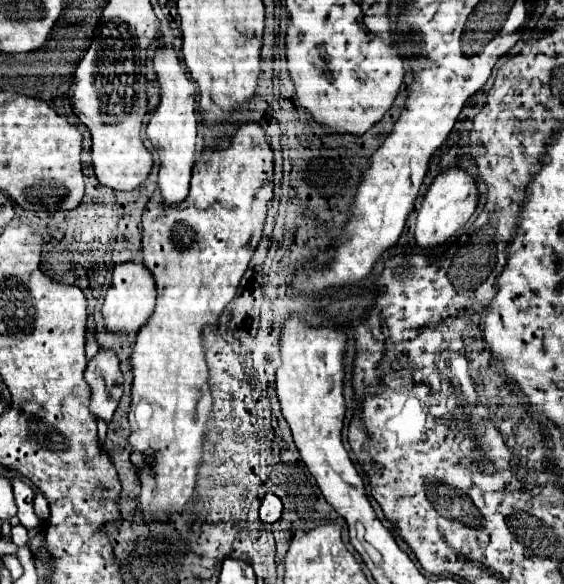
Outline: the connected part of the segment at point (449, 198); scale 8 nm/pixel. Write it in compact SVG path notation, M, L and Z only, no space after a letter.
M450 168L440 172L434 178L432 186L428 188L422 208L418 210L416 230L414 230L416 244L422 250L430 250L448 242L468 222L468 218L476 210L476 202L478 202L478 192L470 174L466 174L462 168Z

